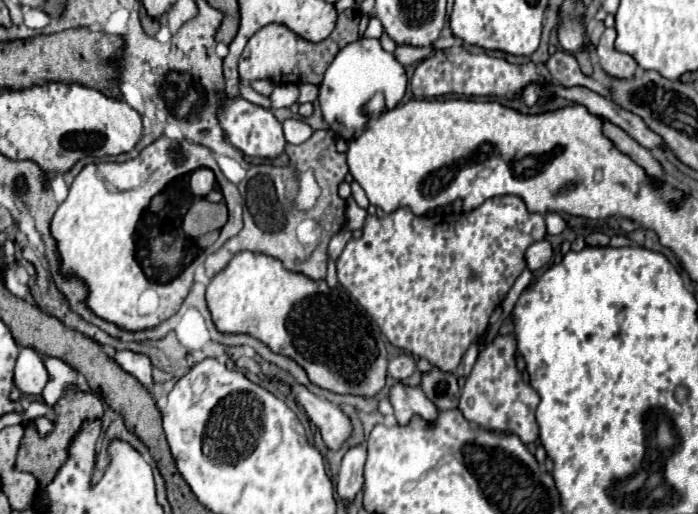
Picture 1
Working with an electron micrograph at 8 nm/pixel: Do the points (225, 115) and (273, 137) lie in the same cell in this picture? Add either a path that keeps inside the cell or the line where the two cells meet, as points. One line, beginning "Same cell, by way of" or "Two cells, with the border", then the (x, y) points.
Same cell, by way of (235, 128), (254, 118)

